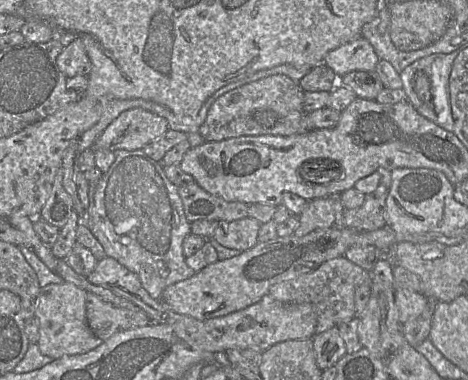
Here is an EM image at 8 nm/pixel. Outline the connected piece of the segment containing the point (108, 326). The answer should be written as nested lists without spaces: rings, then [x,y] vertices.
[[[90,292],[86,293],[85,306],[88,326],[102,341],[117,332],[151,323],[148,315],[139,307],[127,309],[115,307]]]

